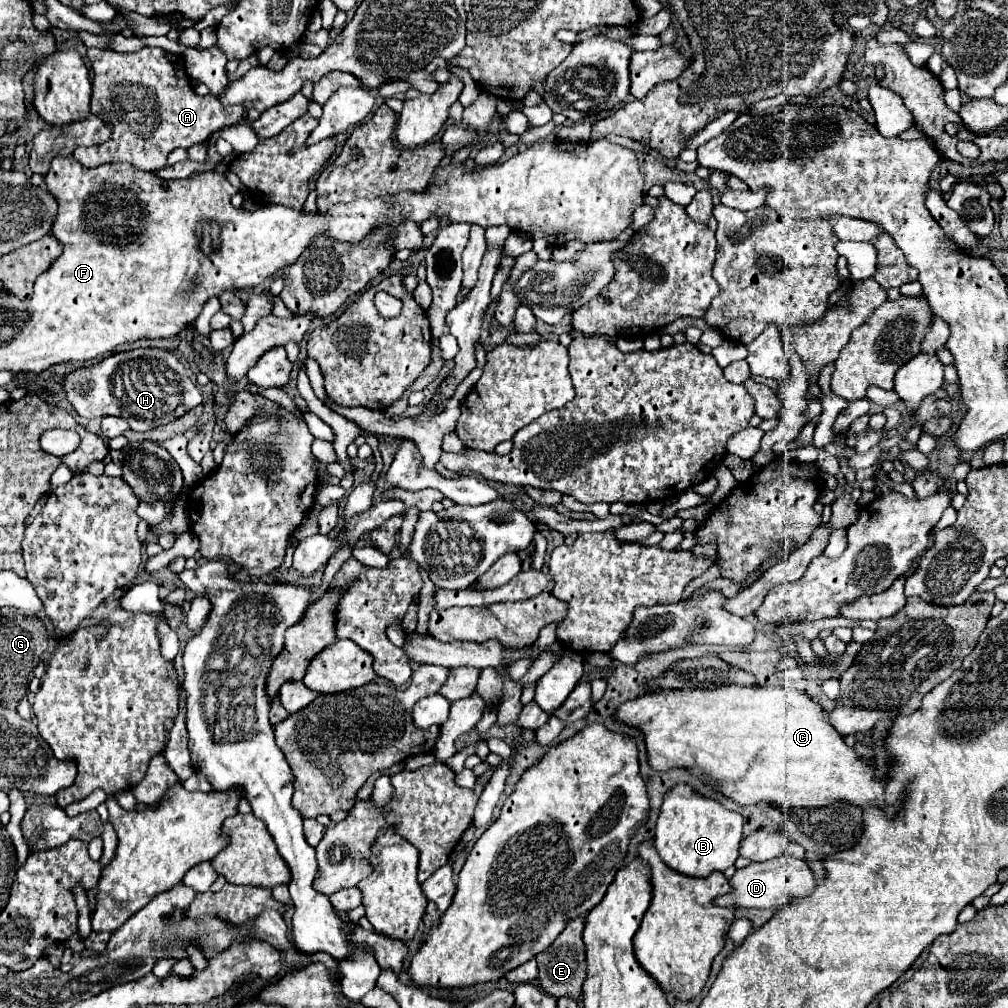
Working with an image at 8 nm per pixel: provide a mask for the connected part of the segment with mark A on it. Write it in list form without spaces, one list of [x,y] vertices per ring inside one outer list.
[[[144,47],[136,53],[118,53],[114,49],[88,49],[88,59],[94,69],[94,81],[92,81],[92,103],[90,109],[94,113],[100,113],[100,117],[106,117],[106,125],[112,125],[114,133],[110,141],[96,145],[92,149],[78,147],[74,151],[74,157],[86,165],[86,167],[98,167],[104,163],[114,161],[126,161],[132,163],[140,171],[156,171],[160,167],[166,167],[166,157],[176,149],[184,147],[188,149],[194,143],[204,143],[210,133],[214,133],[220,127],[236,125],[244,115],[246,109],[242,105],[232,105],[222,109],[218,101],[214,101],[212,95],[200,97],[194,93],[190,85],[190,77],[186,69],[176,69],[176,61],[168,61],[166,56],[179,56],[178,54],[163,51],[160,47]]]

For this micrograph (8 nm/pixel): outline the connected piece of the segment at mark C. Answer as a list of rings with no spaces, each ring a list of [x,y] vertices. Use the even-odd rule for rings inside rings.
[[[730,685],[730,687],[716,687],[716,689],[686,689],[686,691],[670,691],[670,689],[658,689],[654,693],[648,693],[644,697],[638,697],[634,701],[626,701],[618,707],[616,717],[628,725],[634,725],[638,729],[644,731],[646,735],[646,749],[648,749],[648,761],[652,765],[652,769],[656,771],[666,771],[672,767],[688,767],[694,771],[694,775],[702,777],[704,781],[714,781],[718,785],[718,789],[734,799],[740,805],[756,805],[760,801],[766,801],[770,805],[782,805],[786,809],[792,807],[824,807],[828,803],[834,801],[848,801],[852,805],[884,805],[884,779],[876,781],[874,779],[874,767],[868,765],[866,761],[862,761],[856,751],[852,747],[848,747],[844,743],[844,739],[838,735],[838,731],[826,721],[826,713],[822,711],[822,707],[818,703],[814,703],[808,695],[794,691],[794,689],[786,689],[786,687],[740,687],[740,685]]]

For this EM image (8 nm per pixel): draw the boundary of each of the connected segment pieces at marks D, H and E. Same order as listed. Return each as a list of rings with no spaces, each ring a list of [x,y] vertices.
[[[780,855],[766,863],[750,863],[744,869],[738,869],[730,879],[732,891],[720,895],[714,905],[728,909],[780,909],[794,897],[806,897],[814,891],[814,875],[804,859],[796,859],[790,855]]]
[[[134,349],[116,353],[88,369],[76,369],[64,377],[64,391],[82,417],[124,417],[134,431],[166,425],[204,403],[204,395],[188,377],[184,365],[168,349]]]
[[[576,917],[566,925],[566,929],[554,939],[550,949],[538,953],[538,985],[542,985],[554,997],[576,997],[582,995],[582,981],[586,979],[586,959],[584,959],[584,943],[582,943],[582,917]]]

